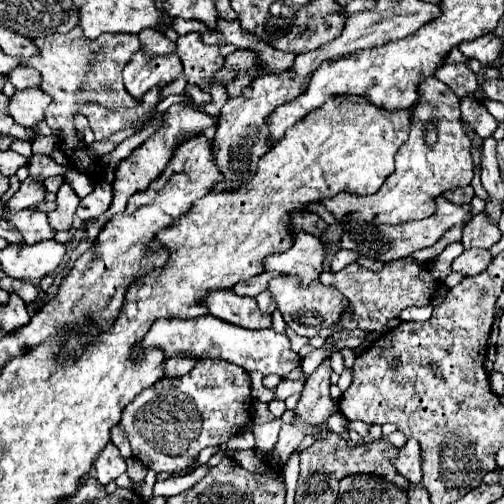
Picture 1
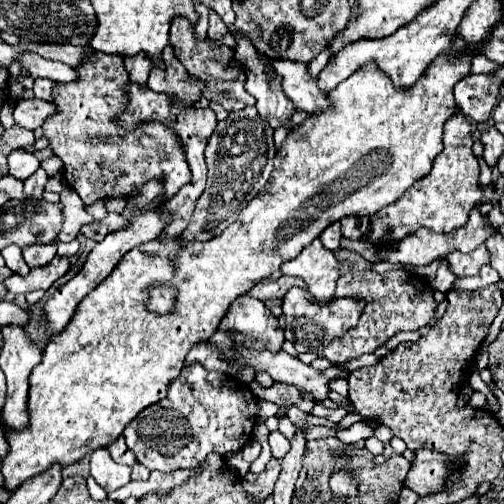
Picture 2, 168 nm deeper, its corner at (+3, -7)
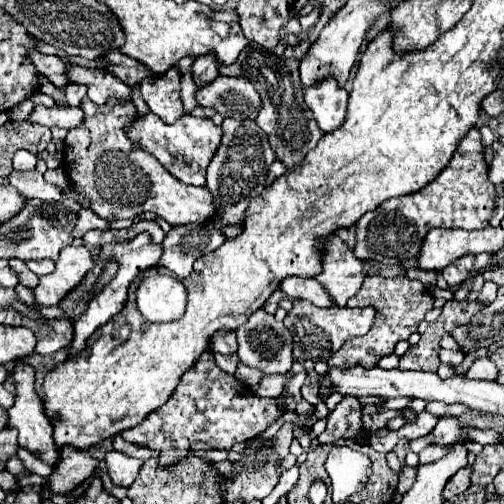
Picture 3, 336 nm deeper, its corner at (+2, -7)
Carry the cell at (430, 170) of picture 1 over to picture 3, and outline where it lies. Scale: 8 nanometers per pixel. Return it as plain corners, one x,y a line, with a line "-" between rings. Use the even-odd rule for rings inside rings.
473,127
461,141
449,165
421,191
405,197
387,199
373,213
357,221
357,243
353,253
357,259
369,259
383,265
397,265
417,255
425,235
433,227
445,229
481,229
487,225
495,207
495,187
487,179
487,163
483,161
483,143

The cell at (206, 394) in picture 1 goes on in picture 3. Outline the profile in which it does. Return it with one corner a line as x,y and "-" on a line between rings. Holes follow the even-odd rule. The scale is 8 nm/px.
205,351
197,363
183,373
181,383
175,387
165,405
149,413
137,427
123,431
121,437
129,443
155,449
159,453
159,467
167,469
191,457
195,443
229,451
235,443
257,437
283,411
285,409
279,409
273,399
257,397
245,383
221,371
213,361
213,353

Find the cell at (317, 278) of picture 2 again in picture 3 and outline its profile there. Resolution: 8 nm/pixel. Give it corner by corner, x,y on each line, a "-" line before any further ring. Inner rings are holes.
339,237
317,239
317,251
321,253
323,271
315,277
329,293
337,307
345,307
347,301
359,291
367,269
351,249
341,243

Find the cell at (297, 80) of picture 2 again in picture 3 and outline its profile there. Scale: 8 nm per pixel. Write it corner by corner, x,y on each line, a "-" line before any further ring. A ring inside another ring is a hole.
325,77
315,85
301,85
307,107
311,109
323,133
337,129
345,119
347,91
333,77

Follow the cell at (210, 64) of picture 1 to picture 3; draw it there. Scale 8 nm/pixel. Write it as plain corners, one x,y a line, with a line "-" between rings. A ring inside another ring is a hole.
171,67
165,75
147,77
139,83
145,103
165,123
175,123
185,115
183,101
179,95
181,91
179,77
181,77
179,67

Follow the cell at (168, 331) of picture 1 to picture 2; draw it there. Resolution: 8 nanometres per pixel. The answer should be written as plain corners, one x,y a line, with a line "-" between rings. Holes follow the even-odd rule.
216,331
214,337
210,339
210,343
216,343
216,347
218,347
222,353
226,353
226,355
234,355
240,363
250,365
250,367
254,367
256,371
268,371
270,377
272,377
274,381
280,381
280,383
288,383
288,385
298,387
300,391
312,395
314,401
318,401
318,403
324,401
324,399
328,399
328,393
330,393
328,383
330,383
330,381
340,379
340,377
348,377
348,375
350,375
348,369
342,369
342,367
338,367
338,365
330,365
330,367
324,369
324,371
316,371
316,369
312,369
310,365
304,365
298,357
292,357
292,355
288,355
288,353
284,353
284,351
270,353
270,351
266,351
266,349
264,349
264,351
244,349
244,347
240,347
240,345
232,339
232,335
222,333
222,331

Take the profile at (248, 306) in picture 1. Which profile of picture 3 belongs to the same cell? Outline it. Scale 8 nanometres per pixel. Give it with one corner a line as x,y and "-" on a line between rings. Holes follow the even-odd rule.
265,309
255,311
247,323
243,323
237,331
237,341
239,341
239,349
237,355
241,359
241,363
249,365
249,367
257,367
261,369
265,375
267,373
287,373
291,369
293,363
293,353
291,353
291,335
289,331
275,321
273,315
269,315

